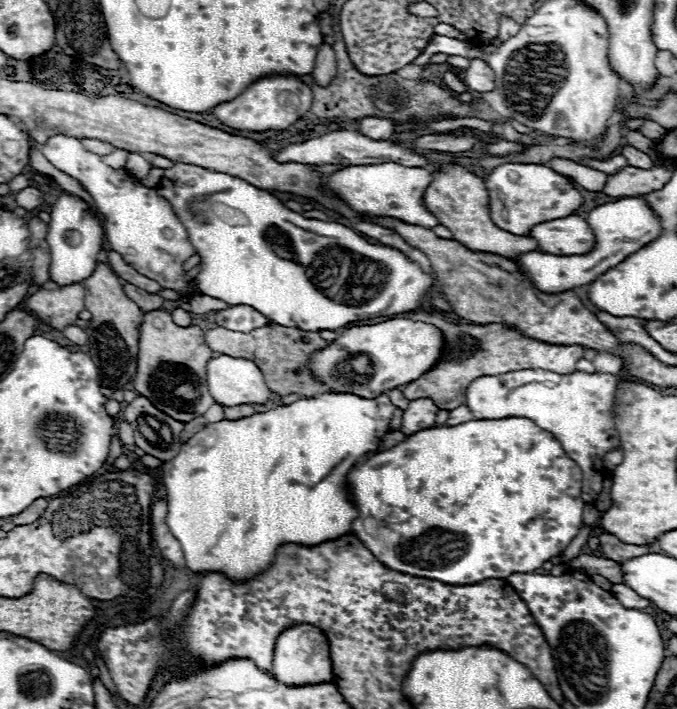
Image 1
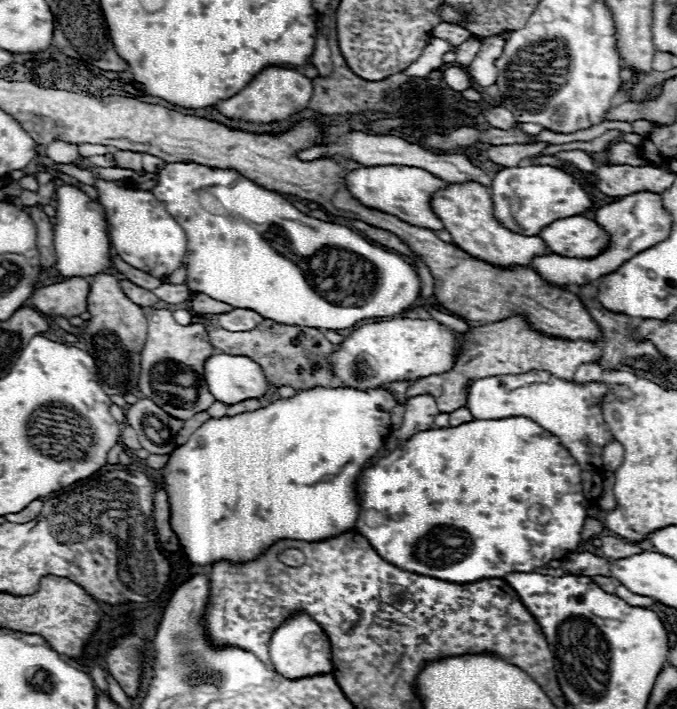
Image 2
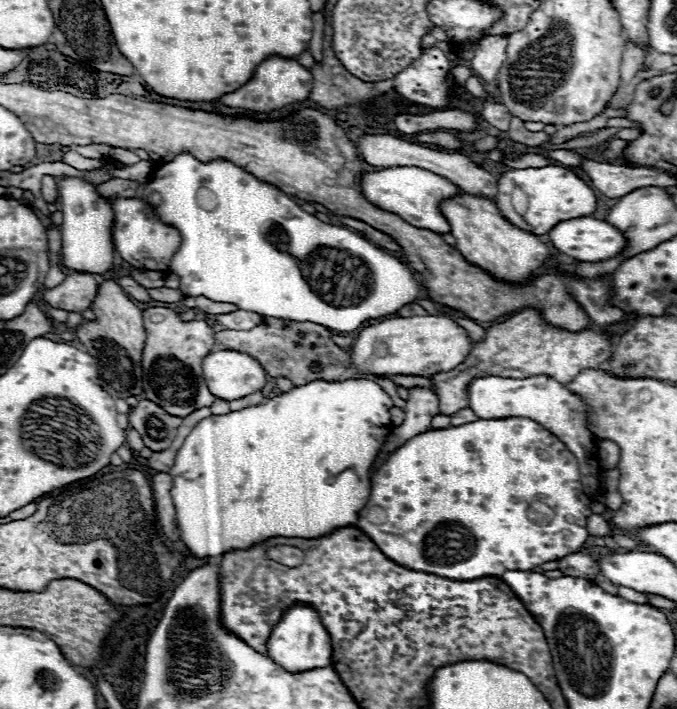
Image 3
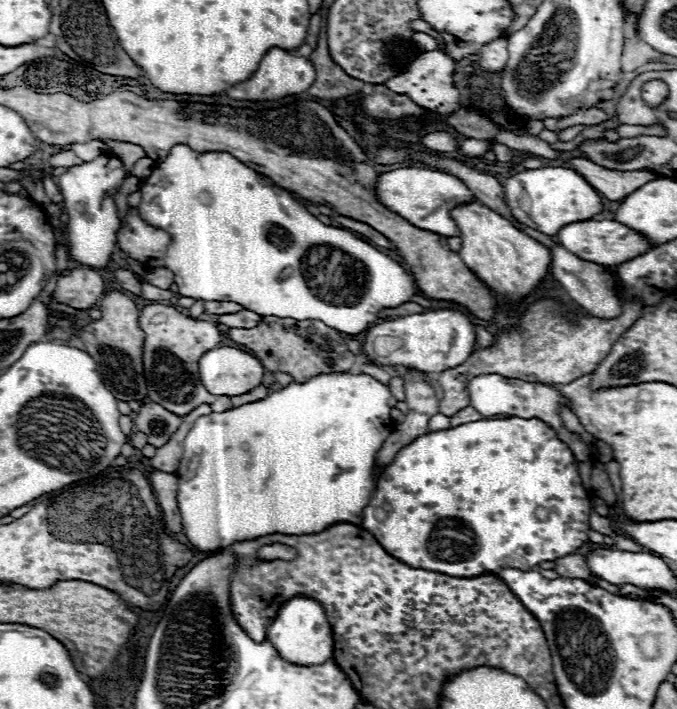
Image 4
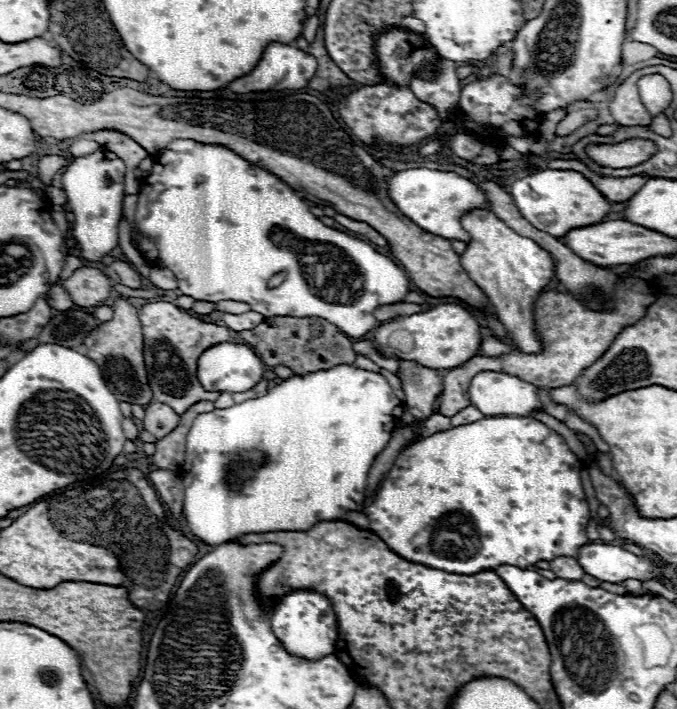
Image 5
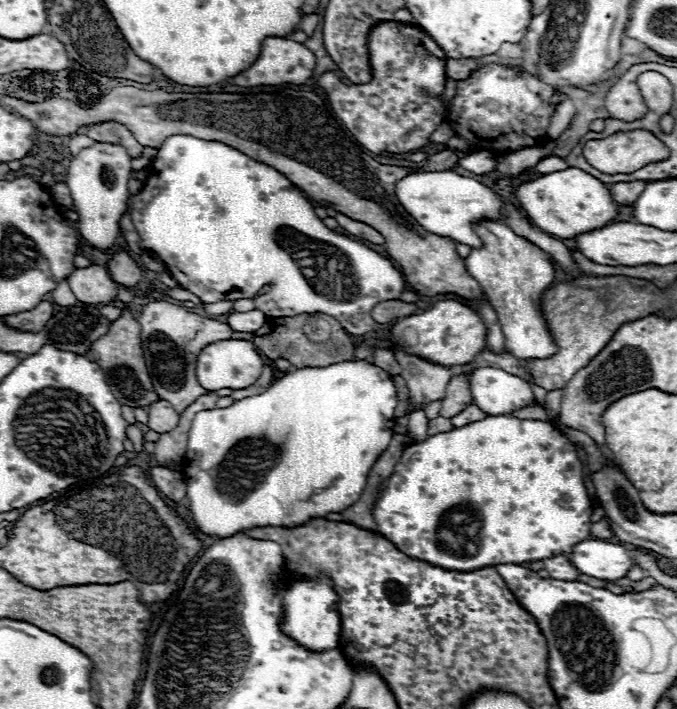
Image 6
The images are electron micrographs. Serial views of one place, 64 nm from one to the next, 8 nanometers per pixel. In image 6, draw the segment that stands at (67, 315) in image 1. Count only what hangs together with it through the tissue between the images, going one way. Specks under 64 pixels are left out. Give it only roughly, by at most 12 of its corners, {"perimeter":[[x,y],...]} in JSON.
{"perimeter":[[104,266],[78,268],[68,278],[76,300],[108,304],[118,284]]}

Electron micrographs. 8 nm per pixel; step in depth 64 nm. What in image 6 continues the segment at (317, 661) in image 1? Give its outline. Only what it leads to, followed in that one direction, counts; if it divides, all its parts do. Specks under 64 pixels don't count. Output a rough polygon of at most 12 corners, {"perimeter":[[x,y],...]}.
{"perimeter":[[328,576],[292,580],[282,632],[314,652],[340,640]]}

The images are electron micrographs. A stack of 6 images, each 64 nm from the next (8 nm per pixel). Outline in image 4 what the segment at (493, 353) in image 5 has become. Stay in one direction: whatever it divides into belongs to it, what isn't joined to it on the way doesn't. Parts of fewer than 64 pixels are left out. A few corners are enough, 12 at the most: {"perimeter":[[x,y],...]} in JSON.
{"perimeter":[[482,326],[476,328],[476,344],[490,348],[494,344],[492,334]]}

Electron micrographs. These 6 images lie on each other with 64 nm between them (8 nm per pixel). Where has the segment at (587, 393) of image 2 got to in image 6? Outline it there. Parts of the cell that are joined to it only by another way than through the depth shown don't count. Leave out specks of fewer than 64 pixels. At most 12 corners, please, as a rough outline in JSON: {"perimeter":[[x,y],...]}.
{"perimeter":[[500,368],[468,376],[474,404],[490,416],[534,402],[522,378]]}

